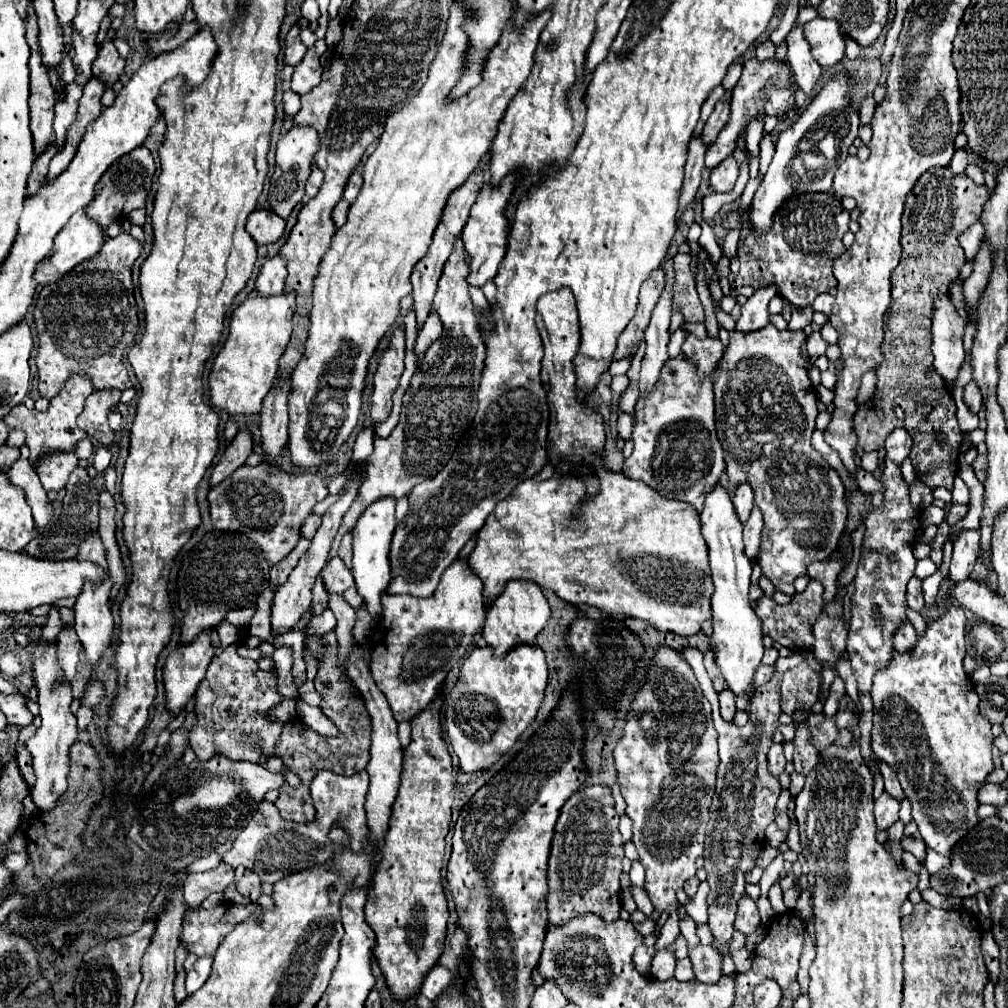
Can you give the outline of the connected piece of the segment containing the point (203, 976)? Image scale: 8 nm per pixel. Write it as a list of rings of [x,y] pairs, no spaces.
[[[198,958],[196,964],[186,972],[186,992],[194,994],[208,980],[212,970],[212,958]]]

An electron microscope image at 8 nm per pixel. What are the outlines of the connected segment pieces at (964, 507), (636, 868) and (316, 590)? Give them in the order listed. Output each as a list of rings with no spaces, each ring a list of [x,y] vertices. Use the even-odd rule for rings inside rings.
[[[952,504],[950,510],[946,512],[946,522],[948,526],[954,526],[956,522],[960,522],[968,512],[968,504]]]
[[[638,860],[632,862],[632,870],[628,876],[630,876],[632,886],[644,886],[644,866]]]
[[[320,576],[316,578],[316,584],[314,584],[314,588],[312,588],[312,594],[314,594],[314,598],[312,598],[310,612],[312,612],[314,616],[320,616],[320,614],[328,608],[328,600],[330,600],[330,594],[326,592],[324,582],[320,580]]]

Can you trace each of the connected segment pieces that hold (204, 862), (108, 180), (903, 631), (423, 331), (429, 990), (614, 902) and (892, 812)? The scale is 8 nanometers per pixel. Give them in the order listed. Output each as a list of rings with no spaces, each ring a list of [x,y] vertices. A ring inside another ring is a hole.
[[[210,854],[210,856],[206,856],[206,858],[200,858],[198,862],[194,862],[192,866],[190,866],[190,872],[206,872],[206,870],[212,870],[212,868],[216,868],[218,864],[220,864],[220,856],[218,854]]]
[[[140,146],[136,150],[132,150],[128,156],[122,156],[120,160],[116,160],[116,164],[112,164],[108,168],[108,172],[104,172],[104,176],[98,180],[96,184],[96,196],[90,200],[88,208],[86,208],[86,216],[96,220],[104,230],[108,230],[108,226],[116,220],[126,220],[128,214],[136,208],[144,208],[146,200],[148,200],[148,192],[152,186],[152,178],[154,178],[154,160],[152,154],[146,146]]]
[[[910,622],[896,630],[894,646],[900,652],[912,652],[912,648],[916,648],[916,632],[914,632],[914,626]]]
[[[430,312],[426,324],[418,330],[418,338],[416,338],[416,344],[414,344],[414,354],[416,354],[418,364],[420,364],[426,348],[428,348],[432,342],[440,340],[442,330],[444,330],[444,328],[442,328],[442,324],[440,324],[440,316],[436,316],[436,312]]]
[[[436,964],[426,976],[424,976],[424,982],[420,986],[420,994],[424,994],[428,1000],[436,1000],[440,996],[440,992],[450,984],[452,980],[452,972],[442,966],[442,964]]]
[[[586,786],[574,792],[560,810],[554,838],[552,838],[550,858],[548,858],[548,888],[550,890],[548,890],[546,902],[548,902],[550,924],[562,924],[570,920],[572,916],[578,916],[584,912],[594,912],[608,922],[616,920],[622,908],[620,884],[618,884],[618,878],[622,874],[622,858],[624,858],[622,834],[618,832],[618,814],[614,808],[612,790],[608,786]]]
[[[884,792],[884,794],[874,802],[876,828],[878,828],[878,830],[888,830],[888,828],[898,820],[898,808],[900,808],[900,802],[894,800],[888,792]]]

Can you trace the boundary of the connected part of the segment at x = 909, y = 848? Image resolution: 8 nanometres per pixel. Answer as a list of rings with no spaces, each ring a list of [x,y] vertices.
[[[916,832],[912,836],[904,836],[902,838],[902,848],[910,854],[914,854],[918,860],[924,860],[926,858],[926,844],[922,840],[922,836]]]

